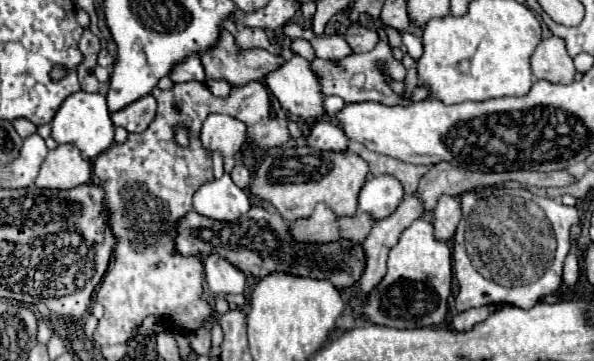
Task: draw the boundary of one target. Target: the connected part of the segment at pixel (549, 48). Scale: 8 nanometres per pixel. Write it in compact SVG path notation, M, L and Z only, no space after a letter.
M547 37L539 43L531 57L531 69L537 79L547 79L551 83L571 83L575 79L573 59L559 37Z

